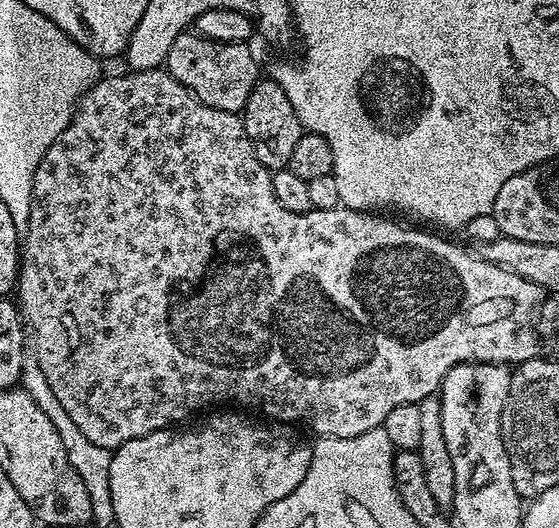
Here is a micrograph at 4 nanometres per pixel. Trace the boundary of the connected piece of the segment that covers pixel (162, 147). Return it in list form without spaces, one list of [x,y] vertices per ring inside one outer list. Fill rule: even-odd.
[[[165,69],[152,71],[130,71],[126,75],[114,75],[111,79],[99,78],[98,82],[91,85],[78,99],[74,107],[74,116],[70,124],[60,133],[60,137],[44,153],[40,165],[36,169],[34,188],[32,189],[32,213],[28,221],[28,229],[20,239],[20,262],[18,265],[18,281],[16,284],[16,306],[24,320],[25,330],[34,338],[32,354],[44,372],[44,378],[48,385],[52,385],[52,393],[64,405],[68,417],[80,428],[80,433],[92,441],[92,445],[115,448],[124,445],[124,441],[132,441],[136,437],[144,437],[153,431],[173,428],[182,425],[194,410],[205,412],[207,409],[218,409],[223,405],[233,405],[238,409],[250,409],[255,407],[259,416],[270,421],[277,421],[282,425],[299,425],[303,423],[313,434],[318,437],[356,437],[360,433],[368,433],[372,429],[382,426],[384,417],[397,409],[399,405],[419,403],[435,394],[441,388],[444,377],[456,365],[461,363],[500,363],[503,365],[517,365],[535,358],[538,351],[538,335],[530,328],[530,322],[534,319],[534,310],[538,307],[538,295],[540,289],[536,284],[528,282],[524,277],[504,269],[500,265],[492,265],[483,259],[481,254],[465,251],[446,239],[440,239],[436,235],[428,235],[424,231],[412,231],[408,227],[401,227],[398,223],[392,223],[388,219],[381,219],[381,214],[371,213],[369,210],[354,211],[351,207],[339,206],[336,209],[324,209],[323,211],[309,210],[304,213],[288,213],[280,201],[276,201],[276,193],[272,193],[272,172],[256,157],[256,149],[252,149],[252,141],[248,141],[248,133],[242,124],[241,114],[225,111],[224,109],[212,109],[201,103],[192,95],[176,77],[172,77]]]

